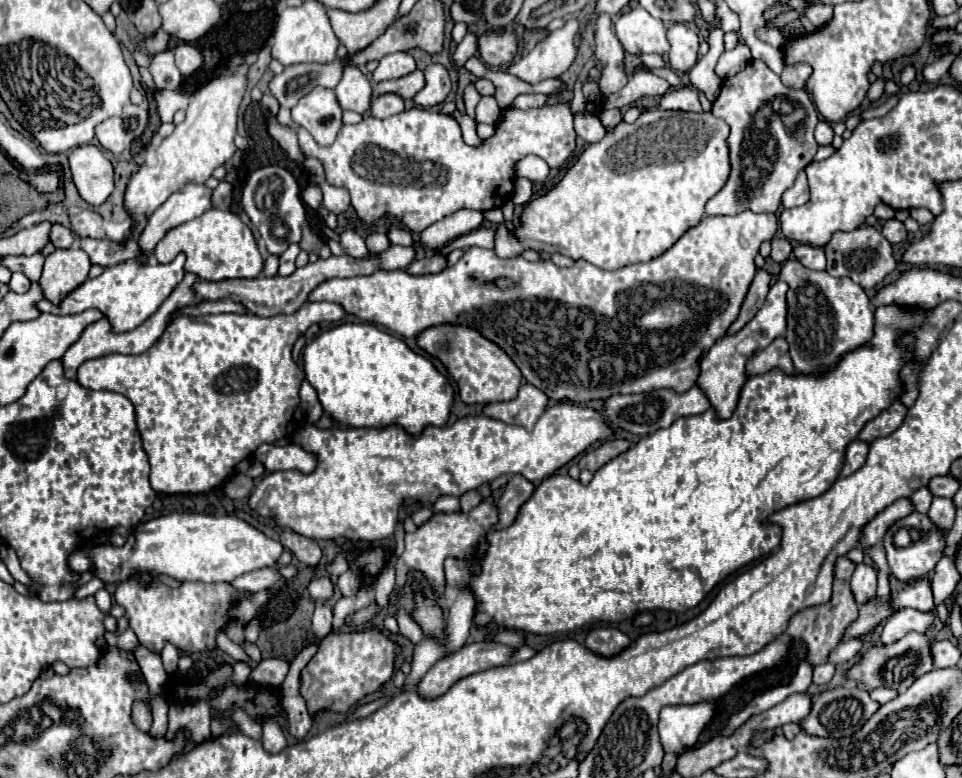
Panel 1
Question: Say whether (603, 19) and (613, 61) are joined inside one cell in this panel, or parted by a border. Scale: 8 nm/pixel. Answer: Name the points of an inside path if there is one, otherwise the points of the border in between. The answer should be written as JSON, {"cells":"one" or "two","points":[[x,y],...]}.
{"cells":"one","points":[[606,41]]}

